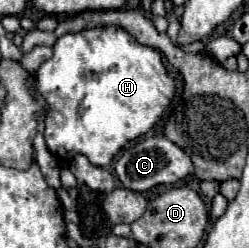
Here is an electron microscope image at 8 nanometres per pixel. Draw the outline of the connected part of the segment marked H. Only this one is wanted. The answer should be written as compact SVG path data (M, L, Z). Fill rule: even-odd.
M102 26L84 28L82 32L70 32L58 38L54 56L38 68L38 92L50 104L50 110L64 114L60 124L50 116L46 118L44 138L50 152L62 162L68 162L74 154L86 154L94 166L108 166L130 140L152 130L162 118L176 96L176 80L168 74L158 50L138 44L124 28Z

